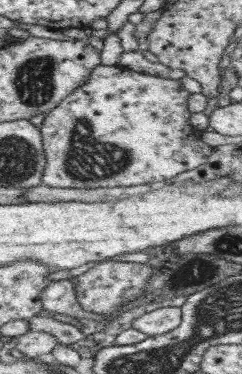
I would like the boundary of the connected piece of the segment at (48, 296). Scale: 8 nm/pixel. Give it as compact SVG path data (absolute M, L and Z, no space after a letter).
M69 280L51 281L39 294L41 308L50 312L66 314L74 318L86 318L108 325L107 319L91 311L83 310L77 297L75 297L75 285Z

